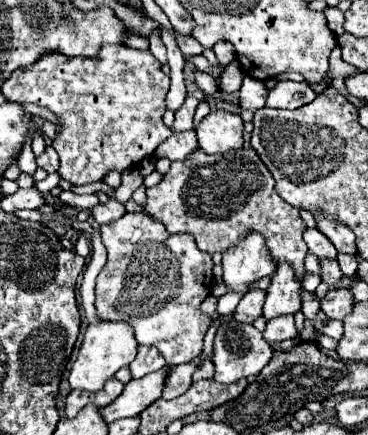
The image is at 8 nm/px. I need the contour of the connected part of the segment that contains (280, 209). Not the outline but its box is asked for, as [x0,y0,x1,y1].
[144,147,308,285]

